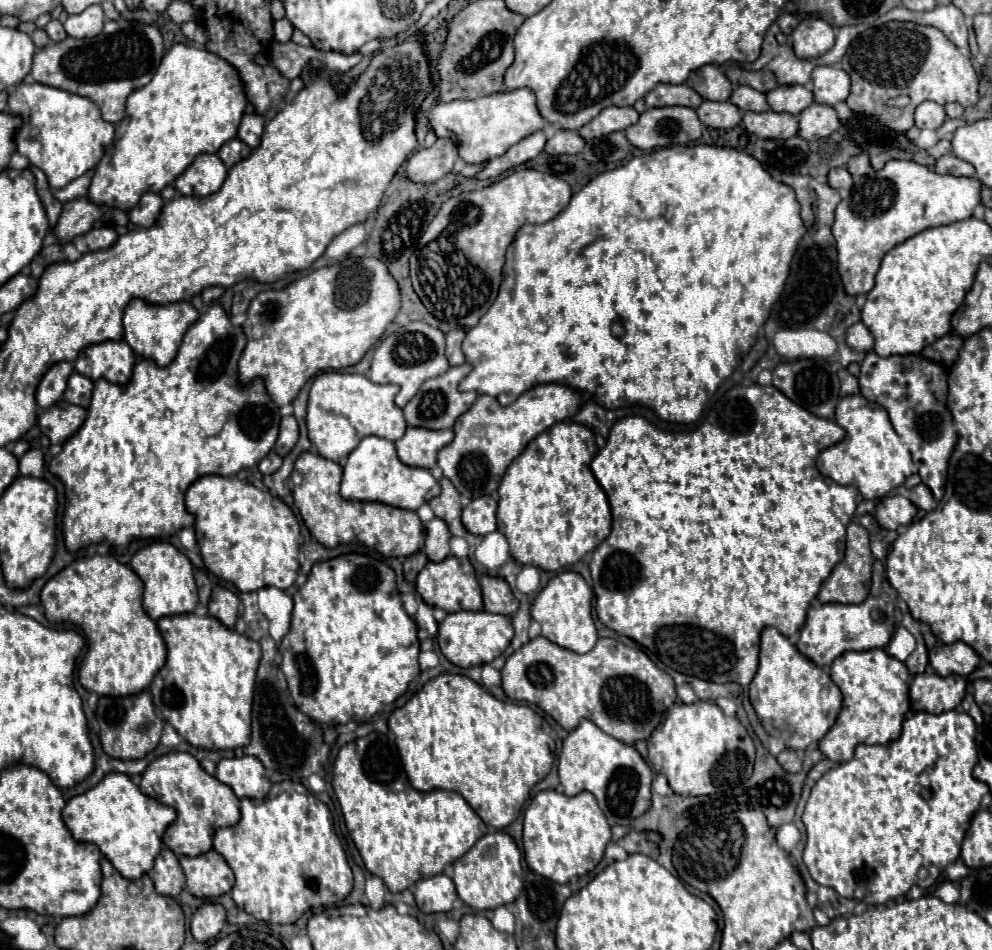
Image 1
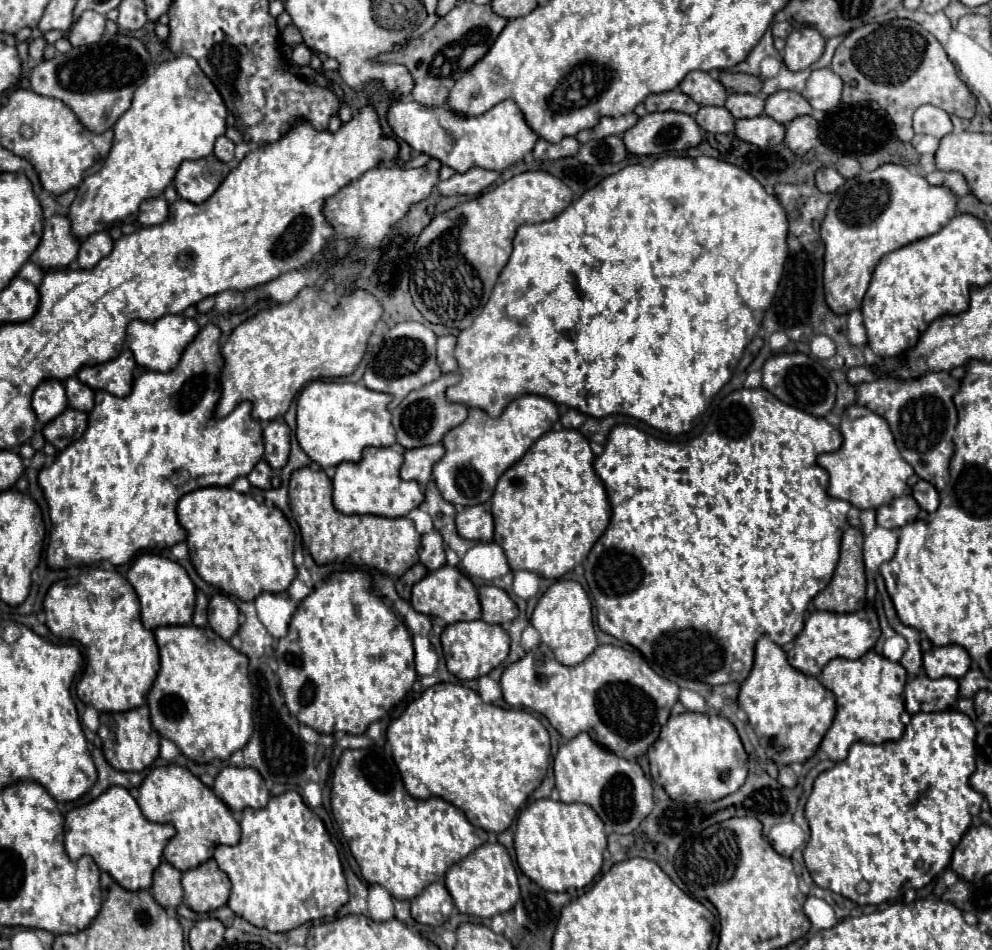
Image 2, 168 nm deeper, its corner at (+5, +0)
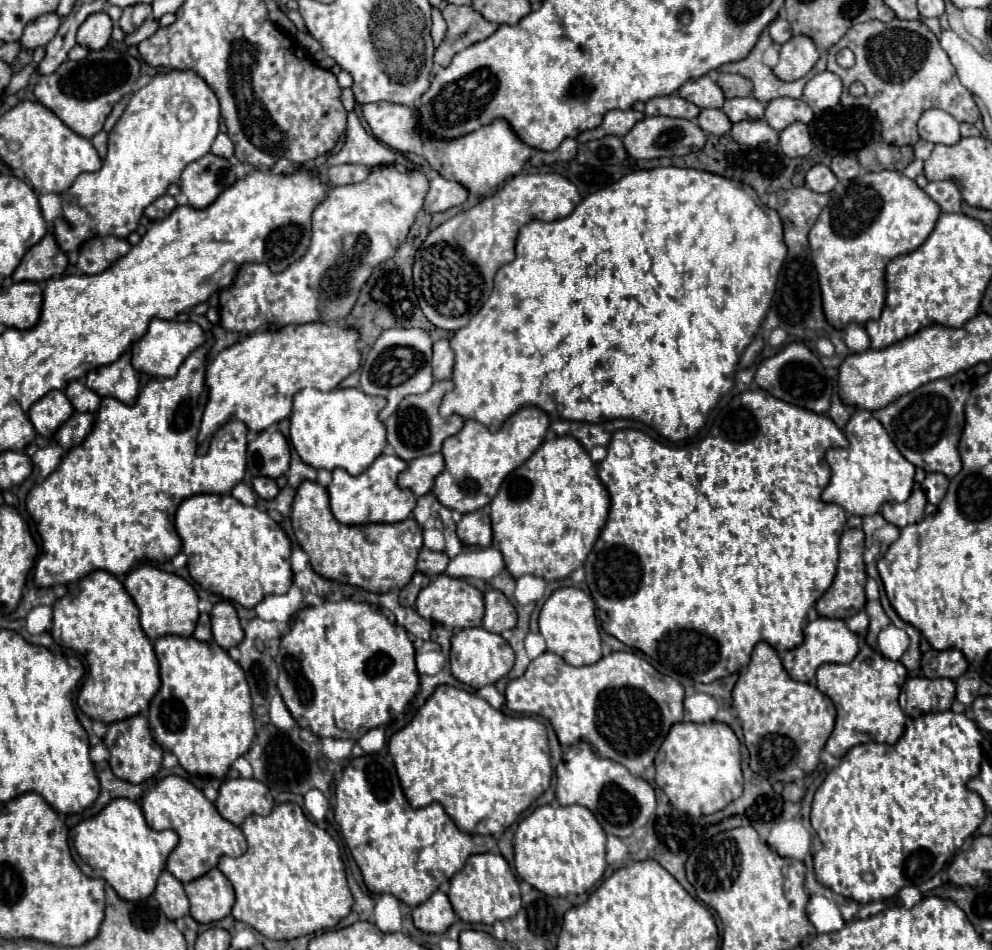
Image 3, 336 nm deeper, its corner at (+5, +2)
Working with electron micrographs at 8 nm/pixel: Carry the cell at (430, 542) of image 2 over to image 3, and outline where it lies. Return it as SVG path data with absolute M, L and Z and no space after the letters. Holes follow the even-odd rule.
M423 547L421 553L419 553L417 569L419 569L421 573L433 577L433 575L443 573L445 567L447 567L447 563L449 563L449 557L447 557L443 551L431 551L431 549Z

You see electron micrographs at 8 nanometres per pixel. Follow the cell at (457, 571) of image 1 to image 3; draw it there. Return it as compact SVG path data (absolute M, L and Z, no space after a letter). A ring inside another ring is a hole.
M441 573L441 575L435 575L425 589L421 589L415 609L421 617L435 619L453 629L477 627L483 621L483 593L473 585L469 585L465 579L455 579L455 577L449 577L447 573Z

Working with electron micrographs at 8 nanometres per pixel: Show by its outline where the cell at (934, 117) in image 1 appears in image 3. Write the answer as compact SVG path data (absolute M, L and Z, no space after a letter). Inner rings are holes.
M927 109L919 123L917 123L919 135L925 141L931 143L943 143L943 145L953 145L959 141L959 123L941 109Z

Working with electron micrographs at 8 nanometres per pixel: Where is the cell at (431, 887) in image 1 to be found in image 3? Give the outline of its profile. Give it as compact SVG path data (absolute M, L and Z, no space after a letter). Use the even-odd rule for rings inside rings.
M435 891L427 901L413 909L413 923L425 933L443 933L457 919L453 917L453 907L443 891Z

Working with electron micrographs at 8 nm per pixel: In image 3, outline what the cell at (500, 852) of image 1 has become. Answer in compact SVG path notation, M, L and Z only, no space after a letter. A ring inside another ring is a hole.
M479 853L471 855L461 871L449 881L449 901L455 913L467 923L493 925L495 921L505 921L521 909L519 883L501 853Z

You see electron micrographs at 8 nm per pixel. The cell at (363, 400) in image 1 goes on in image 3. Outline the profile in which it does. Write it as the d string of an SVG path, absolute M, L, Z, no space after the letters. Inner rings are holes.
M303 389L293 397L293 411L291 411L291 443L299 457L315 467L315 469L345 469L351 475L363 473L385 449L385 425L379 419L379 411L385 407L385 397L365 395L361 389L331 389L331 391L317 391L317 389Z

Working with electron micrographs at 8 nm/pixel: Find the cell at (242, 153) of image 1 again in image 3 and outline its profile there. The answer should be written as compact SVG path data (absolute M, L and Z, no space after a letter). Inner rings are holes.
M219 133L217 135L217 139L215 139L215 143L211 145L211 153L213 155L219 155L219 157L225 157L225 159L229 159L231 155L233 155L233 143L231 143L231 139L225 135L225 133Z

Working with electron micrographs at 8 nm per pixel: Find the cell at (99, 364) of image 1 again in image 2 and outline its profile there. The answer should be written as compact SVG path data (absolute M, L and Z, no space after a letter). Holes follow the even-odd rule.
M123 349L123 353L107 363L83 367L77 373L77 379L81 383L87 383L91 389L107 391L115 397L127 397L133 387L133 371L137 363L129 349Z

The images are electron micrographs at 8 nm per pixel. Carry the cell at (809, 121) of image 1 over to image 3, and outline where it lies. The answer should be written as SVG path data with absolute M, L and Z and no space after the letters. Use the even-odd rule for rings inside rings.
M791 123L787 129L781 131L781 151L787 157L805 157L811 149L811 135L805 123Z

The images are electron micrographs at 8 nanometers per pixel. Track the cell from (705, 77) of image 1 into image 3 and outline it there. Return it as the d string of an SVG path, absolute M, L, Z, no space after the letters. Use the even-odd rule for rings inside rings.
M707 75L699 77L699 79L689 79L681 89L679 95L695 105L699 105L701 109L705 107L715 107L721 109L725 103L725 95L719 89L719 85L715 81L711 81Z

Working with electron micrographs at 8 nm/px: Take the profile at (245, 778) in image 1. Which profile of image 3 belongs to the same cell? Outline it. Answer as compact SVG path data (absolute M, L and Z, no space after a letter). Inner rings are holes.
M225 779L219 787L219 797L215 801L217 811L231 823L241 825L251 813L267 815L271 813L275 801L265 783L257 779Z

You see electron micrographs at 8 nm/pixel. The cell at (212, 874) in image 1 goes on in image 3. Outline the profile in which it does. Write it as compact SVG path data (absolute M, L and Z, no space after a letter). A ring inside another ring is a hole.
M213 867L203 877L185 883L185 893L191 903L191 917L197 923L215 923L231 913L235 903L231 881Z

